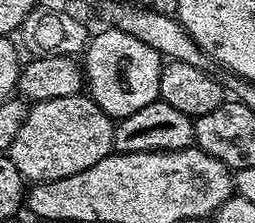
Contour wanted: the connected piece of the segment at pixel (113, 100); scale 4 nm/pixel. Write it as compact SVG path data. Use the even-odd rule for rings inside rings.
M105 26L102 32L94 31L88 39L83 53L83 71L88 95L111 118L120 118L135 114L135 110L143 110L151 102L159 98L159 78L163 67L163 57L146 43L131 34L125 34L121 29Z

